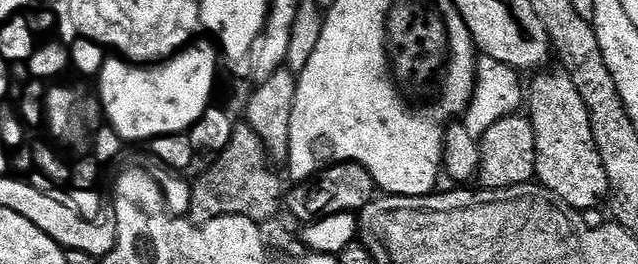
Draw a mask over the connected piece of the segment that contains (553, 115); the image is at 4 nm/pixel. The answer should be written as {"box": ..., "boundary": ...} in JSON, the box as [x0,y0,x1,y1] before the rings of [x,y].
{"box":[529,68,608,210],"boundary":[[[562,68],[539,71],[529,81],[529,116],[535,136],[535,175],[538,184],[577,210],[599,209],[608,200],[605,167],[593,139],[589,111],[581,103],[573,79]]]}

